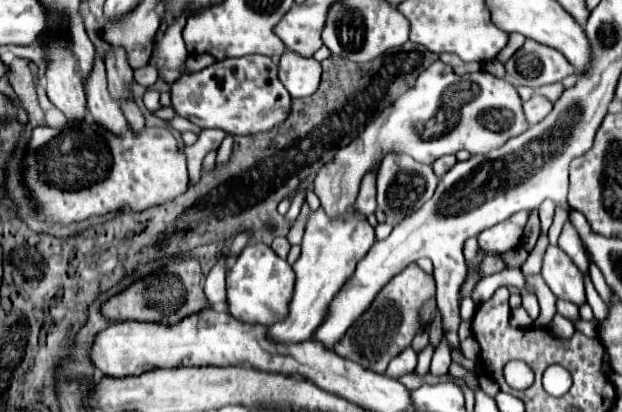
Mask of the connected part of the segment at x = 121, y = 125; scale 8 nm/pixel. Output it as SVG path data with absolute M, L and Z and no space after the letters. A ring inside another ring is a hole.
M95 57L95 67L91 77L87 79L87 107L101 127L105 127L113 135L121 135L127 131L127 121L119 109L119 105L111 99L107 91L105 79L105 65L103 59Z

